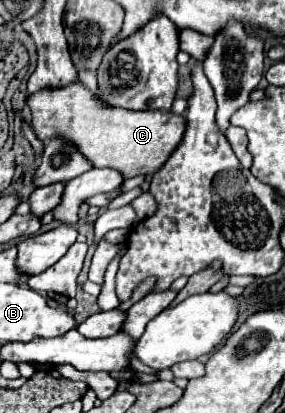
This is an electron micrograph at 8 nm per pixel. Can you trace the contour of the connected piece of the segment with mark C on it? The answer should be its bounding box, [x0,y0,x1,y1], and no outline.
[27,81,185,179]

